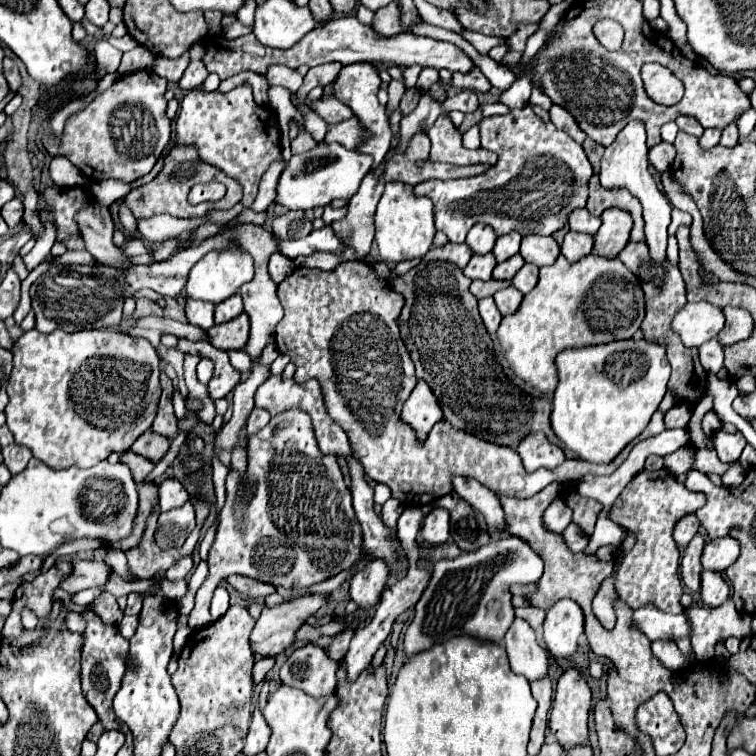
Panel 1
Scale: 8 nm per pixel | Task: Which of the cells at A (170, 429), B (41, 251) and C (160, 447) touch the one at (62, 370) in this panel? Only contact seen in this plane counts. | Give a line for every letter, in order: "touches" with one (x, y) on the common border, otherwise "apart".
A: touches (158, 401)
B: apart
C: touches (138, 436)

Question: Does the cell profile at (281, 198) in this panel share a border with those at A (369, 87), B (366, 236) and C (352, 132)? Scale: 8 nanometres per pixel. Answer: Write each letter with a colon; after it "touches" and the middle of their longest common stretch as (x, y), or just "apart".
A: touches (369, 155)
B: touches (358, 186)
C: touches (340, 144)

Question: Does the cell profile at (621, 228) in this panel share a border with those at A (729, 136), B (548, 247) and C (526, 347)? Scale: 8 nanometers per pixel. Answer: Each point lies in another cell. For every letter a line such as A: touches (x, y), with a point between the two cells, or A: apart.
A: apart
B: apart
C: touches (604, 256)

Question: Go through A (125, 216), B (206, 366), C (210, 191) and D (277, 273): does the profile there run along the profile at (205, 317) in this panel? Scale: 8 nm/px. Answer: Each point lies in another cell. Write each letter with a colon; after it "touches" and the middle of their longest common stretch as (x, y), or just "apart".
A: apart
B: apart
C: apart
D: apart

